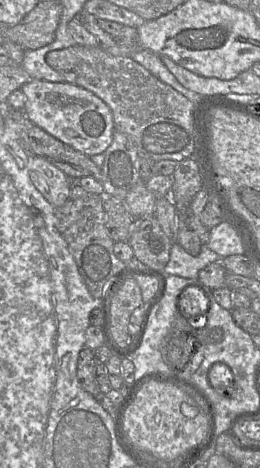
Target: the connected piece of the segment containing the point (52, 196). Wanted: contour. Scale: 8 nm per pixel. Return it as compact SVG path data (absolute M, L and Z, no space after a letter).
M29 155L29 176L34 186L54 208L69 196L72 180L43 157Z

